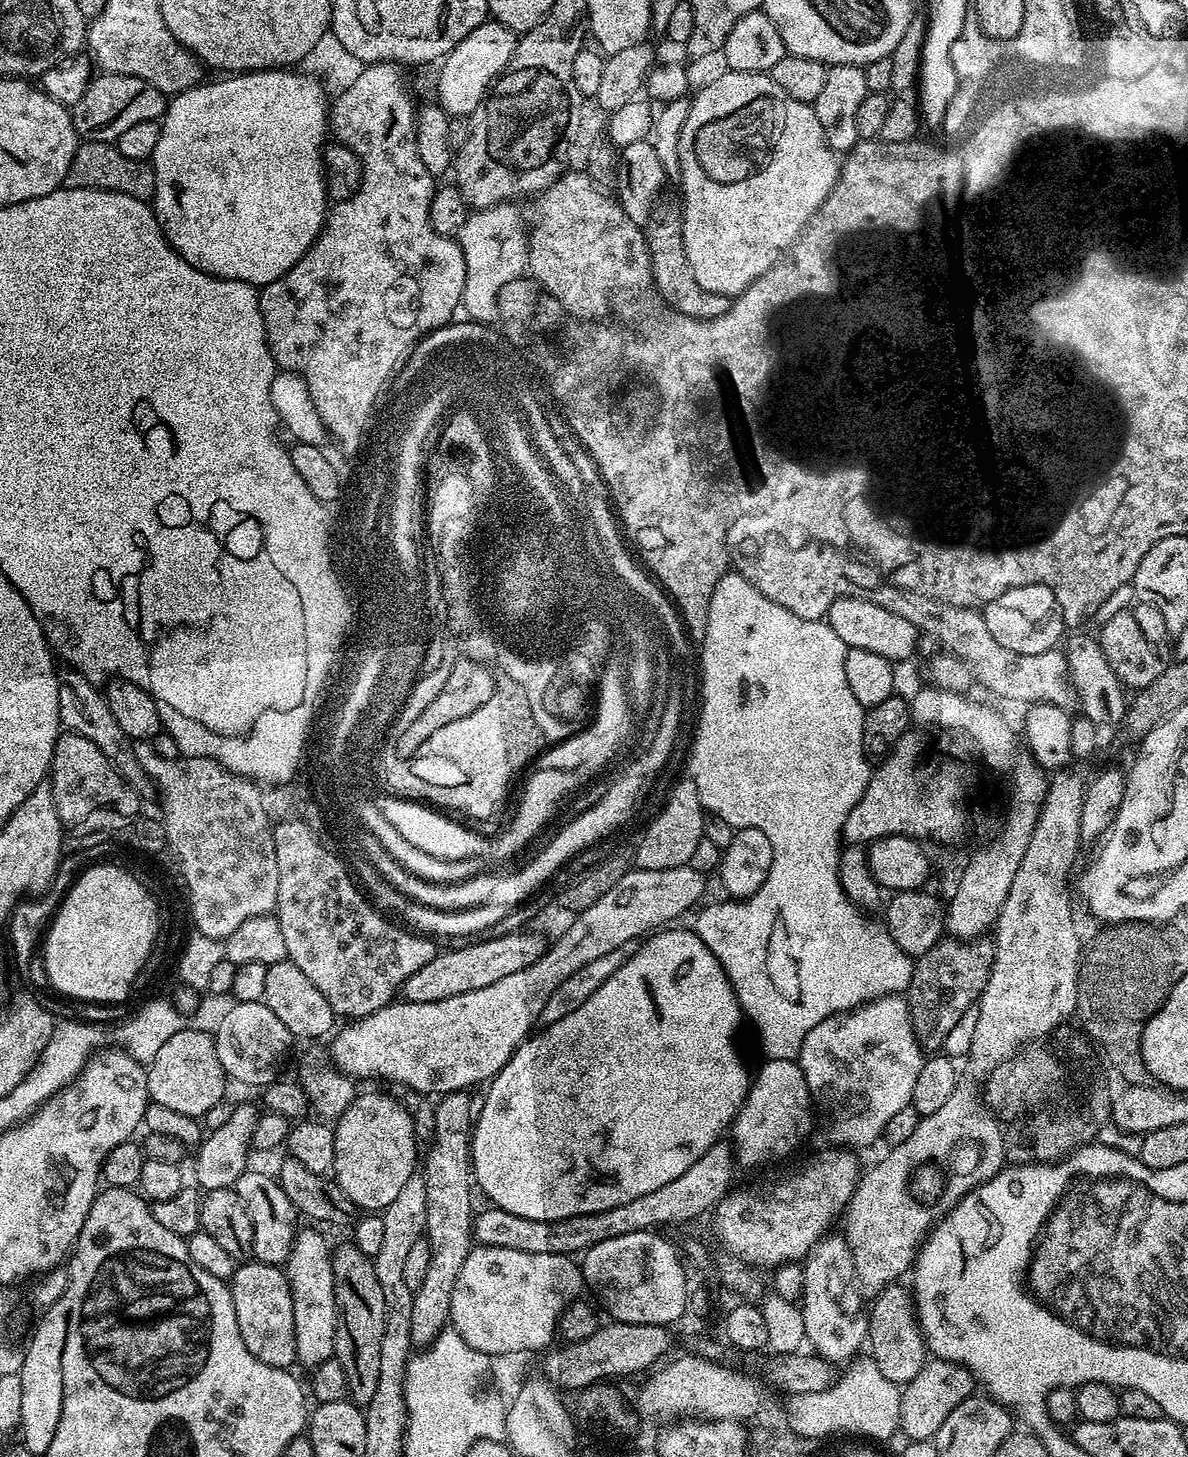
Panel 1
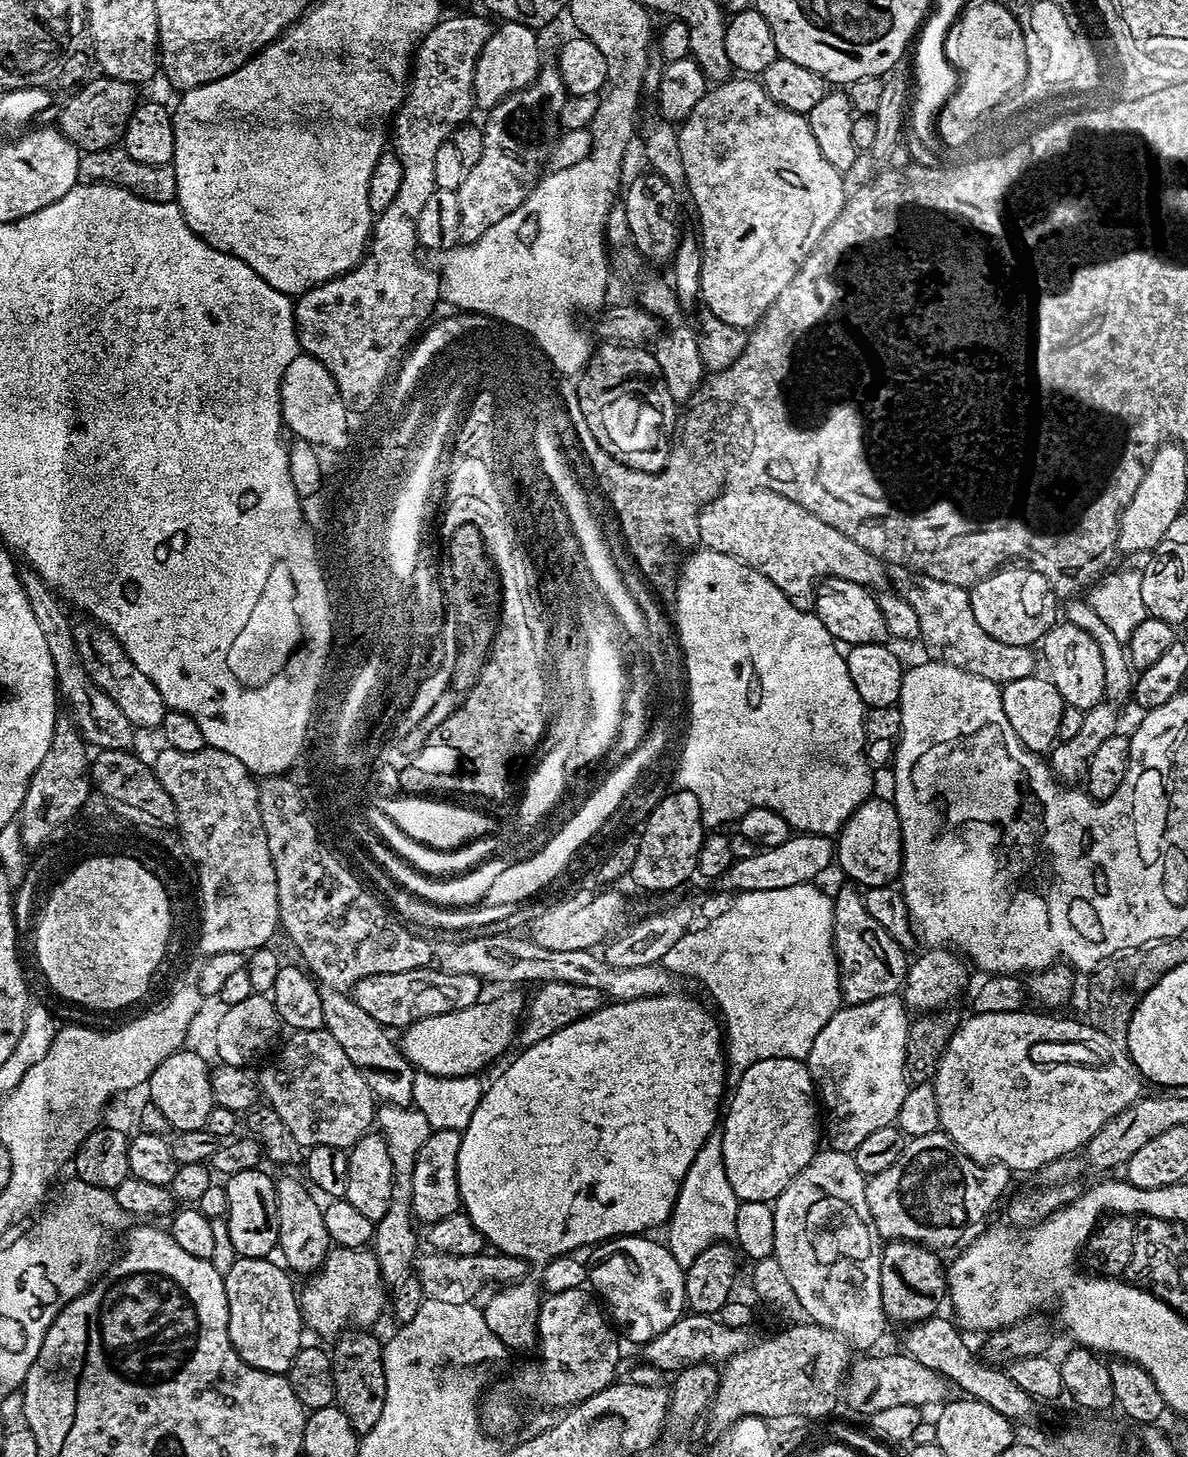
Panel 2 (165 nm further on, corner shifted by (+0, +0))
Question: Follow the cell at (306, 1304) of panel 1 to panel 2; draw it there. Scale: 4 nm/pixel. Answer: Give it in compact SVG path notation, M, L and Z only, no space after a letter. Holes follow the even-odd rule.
M284 1176L276 1180L278 1222L280 1223L278 1252L279 1255L284 1255L285 1261L283 1260L283 1263L293 1273L315 1274L323 1266L333 1243L330 1234L326 1230L321 1201L315 1200L317 1197L314 1195L313 1189L303 1179L301 1180L296 1176Z

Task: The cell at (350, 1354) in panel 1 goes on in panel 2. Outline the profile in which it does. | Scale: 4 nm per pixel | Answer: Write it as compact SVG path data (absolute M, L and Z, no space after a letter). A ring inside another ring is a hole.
M352 1330L335 1341L331 1349L336 1383L336 1404L350 1418L350 1426L358 1434L374 1430L378 1418L382 1418L382 1406L386 1406L386 1374L382 1340L368 1330Z

